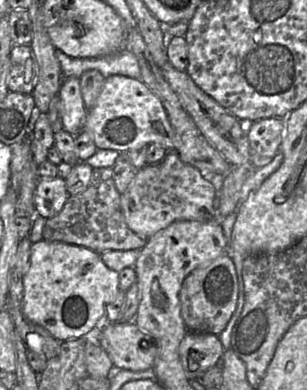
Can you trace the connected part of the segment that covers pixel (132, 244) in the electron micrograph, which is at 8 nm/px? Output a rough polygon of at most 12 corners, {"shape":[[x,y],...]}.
{"shape":[[113,170],[46,220],[43,240],[98,254],[141,250],[126,224]]}

